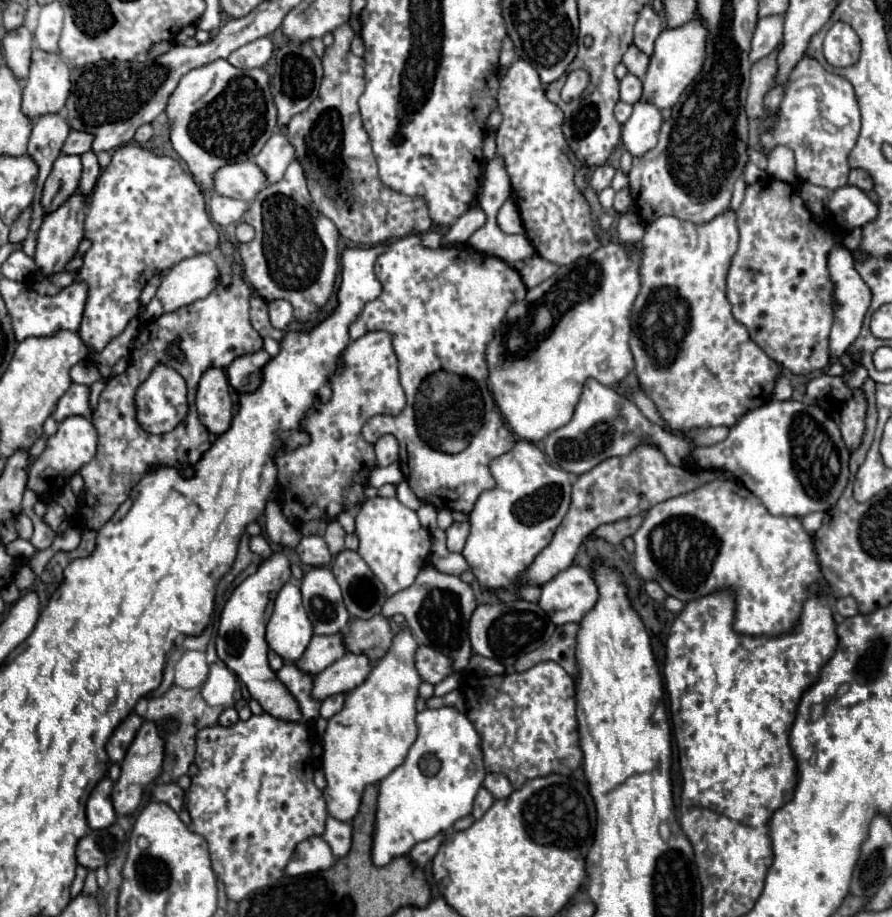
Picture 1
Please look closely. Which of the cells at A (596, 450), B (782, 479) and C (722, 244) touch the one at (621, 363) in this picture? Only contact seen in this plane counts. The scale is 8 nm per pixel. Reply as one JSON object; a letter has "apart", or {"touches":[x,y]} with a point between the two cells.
{"A":{"touches":[577,402]},"B":"apart","C":{"touches":[632,309]}}

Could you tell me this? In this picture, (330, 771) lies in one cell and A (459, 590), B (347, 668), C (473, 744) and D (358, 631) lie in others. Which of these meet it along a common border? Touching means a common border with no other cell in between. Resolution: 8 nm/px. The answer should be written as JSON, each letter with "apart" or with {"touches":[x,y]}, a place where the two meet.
{"A":{"touches":[412,636]},"B":{"touches":[364,680]},"C":{"touches":[408,750]},"D":{"touches":[388,649]}}

